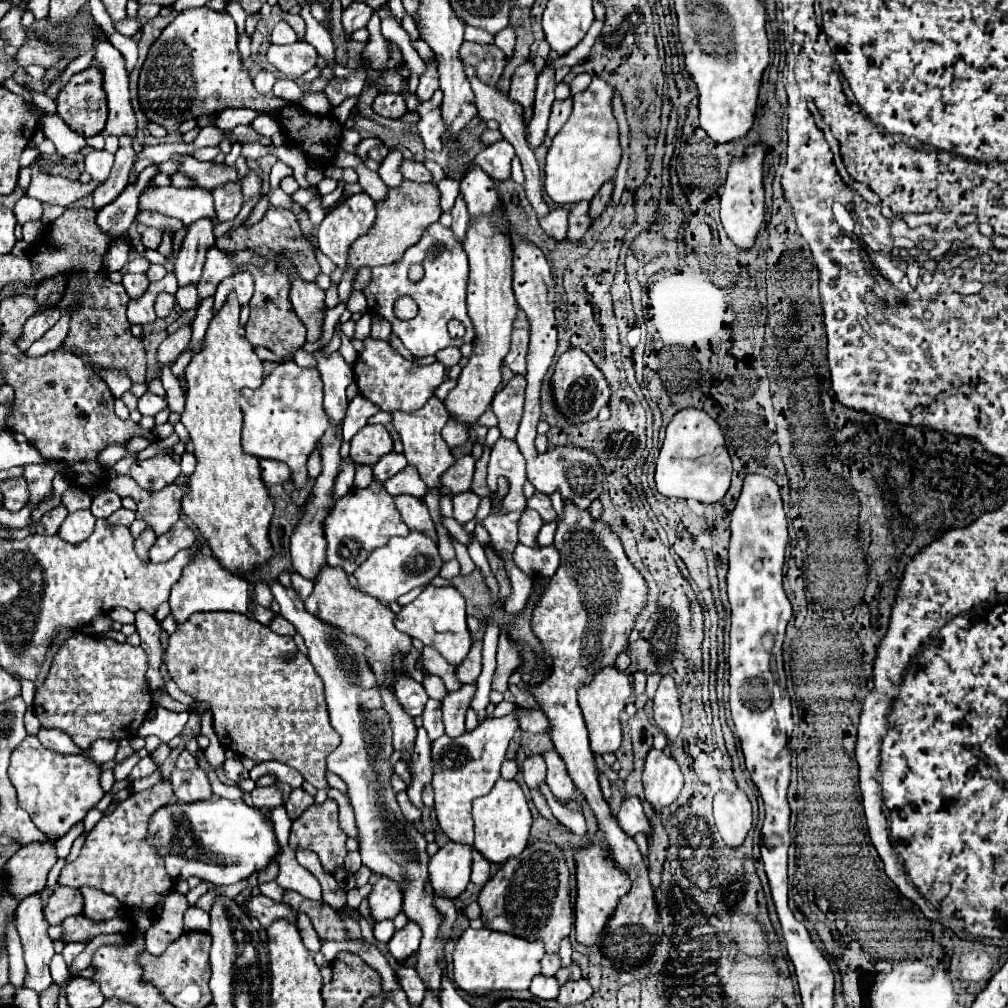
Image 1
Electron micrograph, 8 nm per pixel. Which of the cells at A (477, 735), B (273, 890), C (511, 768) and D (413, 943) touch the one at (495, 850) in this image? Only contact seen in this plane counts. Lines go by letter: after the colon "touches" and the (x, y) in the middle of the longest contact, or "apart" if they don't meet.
A: touches (471, 809)
B: apart
C: touches (506, 778)
D: apart

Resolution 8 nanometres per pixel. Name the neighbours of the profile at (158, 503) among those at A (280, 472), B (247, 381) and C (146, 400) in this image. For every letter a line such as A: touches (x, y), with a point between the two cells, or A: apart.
A: apart
B: touches (182, 497)
C: apart

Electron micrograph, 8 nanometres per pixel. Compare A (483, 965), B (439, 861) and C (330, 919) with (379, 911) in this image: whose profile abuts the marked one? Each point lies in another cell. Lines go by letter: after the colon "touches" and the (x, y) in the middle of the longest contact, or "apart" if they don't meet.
A: apart
B: apart
C: apart

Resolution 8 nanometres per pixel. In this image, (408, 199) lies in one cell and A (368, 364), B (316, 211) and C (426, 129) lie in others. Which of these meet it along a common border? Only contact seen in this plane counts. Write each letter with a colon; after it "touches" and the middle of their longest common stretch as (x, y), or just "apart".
A: apart
B: apart
C: apart

